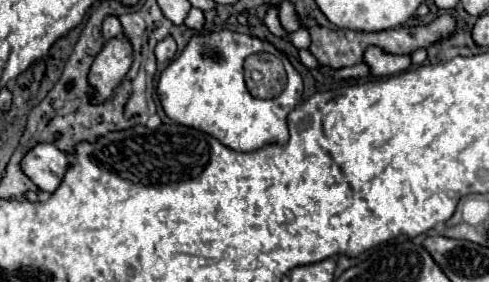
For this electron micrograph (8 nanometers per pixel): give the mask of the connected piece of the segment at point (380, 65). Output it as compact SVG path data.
M371 46L365 52L365 62L369 64L373 76L393 76L405 72L411 66L411 56L391 56L381 48Z

